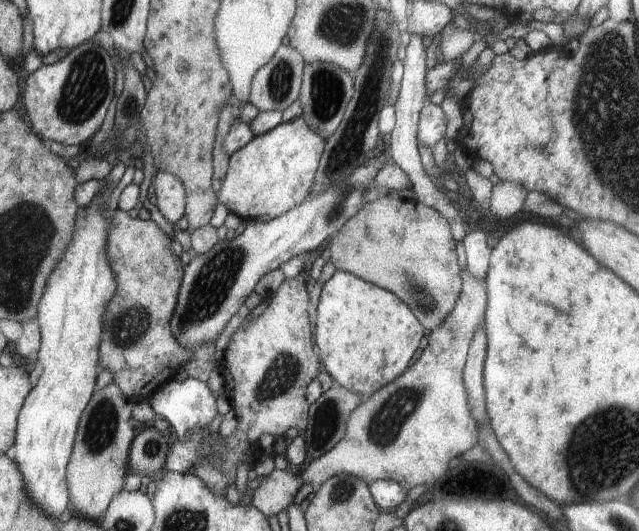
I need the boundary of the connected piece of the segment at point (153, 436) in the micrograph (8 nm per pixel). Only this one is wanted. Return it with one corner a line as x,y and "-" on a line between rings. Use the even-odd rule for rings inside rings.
154,426
137,433
130,447
129,472
143,477
144,475
153,475
164,469
170,445
175,441
177,441
177,436
171,427
160,431

